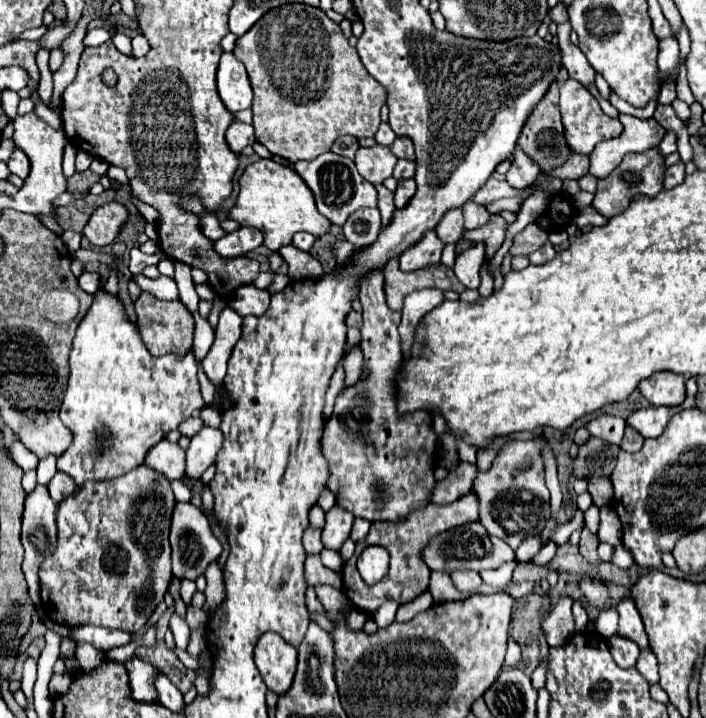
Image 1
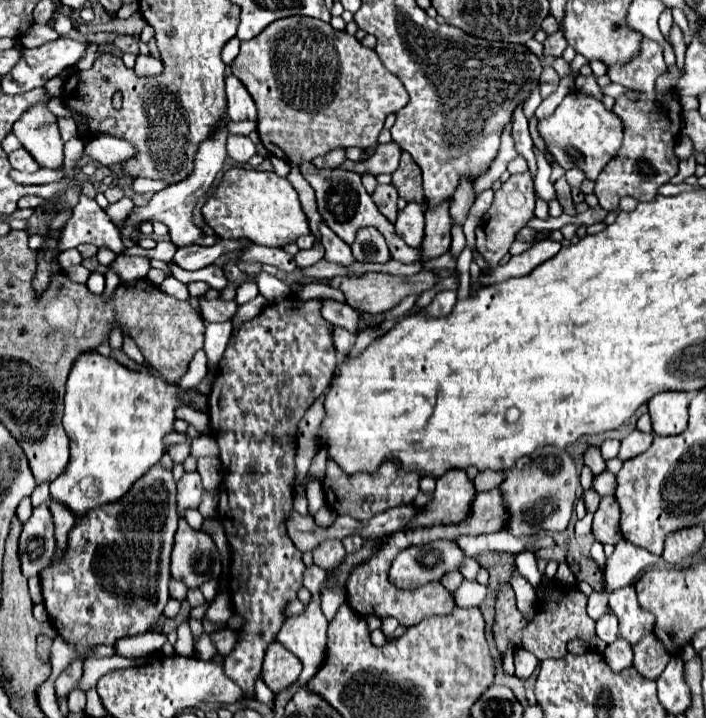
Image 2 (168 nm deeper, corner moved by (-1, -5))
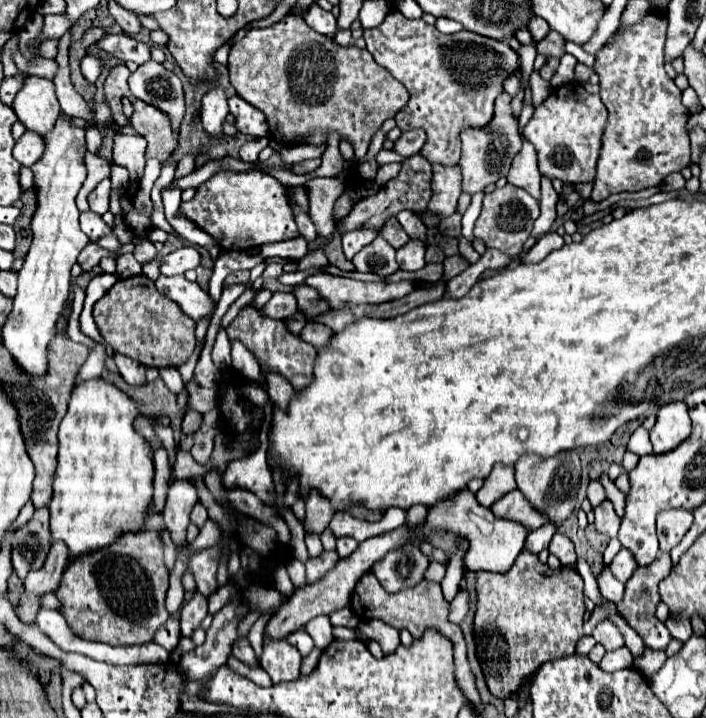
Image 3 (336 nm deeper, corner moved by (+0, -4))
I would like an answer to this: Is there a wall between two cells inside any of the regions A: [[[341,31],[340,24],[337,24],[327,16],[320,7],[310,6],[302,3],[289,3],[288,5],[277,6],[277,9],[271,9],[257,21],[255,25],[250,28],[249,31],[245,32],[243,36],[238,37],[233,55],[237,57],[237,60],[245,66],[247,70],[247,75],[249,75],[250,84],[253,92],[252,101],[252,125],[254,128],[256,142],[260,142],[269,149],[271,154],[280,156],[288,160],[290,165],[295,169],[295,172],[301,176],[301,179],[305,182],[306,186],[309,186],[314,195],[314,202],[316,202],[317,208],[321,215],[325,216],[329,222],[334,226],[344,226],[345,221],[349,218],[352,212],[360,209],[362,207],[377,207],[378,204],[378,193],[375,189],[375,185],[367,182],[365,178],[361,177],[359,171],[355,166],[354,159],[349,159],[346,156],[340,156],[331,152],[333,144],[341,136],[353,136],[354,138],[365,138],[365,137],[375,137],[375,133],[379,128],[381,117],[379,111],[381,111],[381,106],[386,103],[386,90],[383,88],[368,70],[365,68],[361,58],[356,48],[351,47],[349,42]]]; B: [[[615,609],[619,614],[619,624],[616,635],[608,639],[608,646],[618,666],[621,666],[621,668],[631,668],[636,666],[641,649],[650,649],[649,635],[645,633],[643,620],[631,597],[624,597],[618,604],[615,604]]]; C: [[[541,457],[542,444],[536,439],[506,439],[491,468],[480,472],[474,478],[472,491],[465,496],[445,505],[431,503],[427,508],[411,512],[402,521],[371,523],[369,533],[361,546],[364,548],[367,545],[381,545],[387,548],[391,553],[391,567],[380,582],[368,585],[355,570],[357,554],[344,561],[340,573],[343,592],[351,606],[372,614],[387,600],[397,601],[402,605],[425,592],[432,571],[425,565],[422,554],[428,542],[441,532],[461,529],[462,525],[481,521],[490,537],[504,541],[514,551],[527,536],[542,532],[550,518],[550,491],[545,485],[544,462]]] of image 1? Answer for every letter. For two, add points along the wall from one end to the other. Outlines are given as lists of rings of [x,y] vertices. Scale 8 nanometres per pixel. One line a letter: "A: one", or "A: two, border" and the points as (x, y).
A: two, border (330, 151), (321, 153), (310, 160), (297, 160), (292, 165)
B: two, border (616, 635), (627, 637), (640, 649)
C: two, border (471, 491), (476, 495), (478, 502), (478, 520)

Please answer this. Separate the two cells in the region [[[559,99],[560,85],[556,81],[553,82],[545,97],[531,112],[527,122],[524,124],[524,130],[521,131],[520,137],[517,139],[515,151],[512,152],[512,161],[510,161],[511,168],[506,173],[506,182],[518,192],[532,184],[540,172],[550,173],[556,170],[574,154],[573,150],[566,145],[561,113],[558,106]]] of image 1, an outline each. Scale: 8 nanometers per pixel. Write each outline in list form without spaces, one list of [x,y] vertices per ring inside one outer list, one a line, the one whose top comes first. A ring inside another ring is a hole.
[[[553,82],[545,97],[537,104],[537,107],[531,112],[527,122],[524,124],[524,130],[521,131],[520,137],[517,139],[516,147],[525,151],[525,154],[534,160],[537,167],[542,172],[550,173],[559,168],[564,162],[568,161],[574,154],[573,150],[566,145],[564,128],[560,109],[558,106],[560,99],[559,82]]]
[[[516,147],[512,152],[511,168],[506,173],[506,182],[518,192],[529,186],[535,181],[535,178],[542,170],[537,167],[532,158],[529,158],[525,151]]]

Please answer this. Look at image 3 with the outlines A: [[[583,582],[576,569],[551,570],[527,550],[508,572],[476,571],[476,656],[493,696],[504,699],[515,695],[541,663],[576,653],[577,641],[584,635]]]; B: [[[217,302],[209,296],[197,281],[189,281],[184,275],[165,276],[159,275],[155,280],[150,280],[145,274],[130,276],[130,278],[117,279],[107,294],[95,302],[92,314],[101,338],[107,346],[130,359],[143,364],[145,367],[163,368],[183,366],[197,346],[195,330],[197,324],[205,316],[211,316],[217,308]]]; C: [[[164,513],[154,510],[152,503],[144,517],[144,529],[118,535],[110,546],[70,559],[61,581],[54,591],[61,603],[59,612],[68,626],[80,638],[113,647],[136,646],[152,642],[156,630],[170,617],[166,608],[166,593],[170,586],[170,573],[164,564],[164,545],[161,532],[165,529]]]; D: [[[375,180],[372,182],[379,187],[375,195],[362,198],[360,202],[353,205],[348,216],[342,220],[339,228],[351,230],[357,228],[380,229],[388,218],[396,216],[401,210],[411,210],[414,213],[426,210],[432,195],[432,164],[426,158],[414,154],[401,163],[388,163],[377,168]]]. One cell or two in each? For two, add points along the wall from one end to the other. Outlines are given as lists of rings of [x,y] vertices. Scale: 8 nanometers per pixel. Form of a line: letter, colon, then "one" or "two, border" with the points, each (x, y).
A: one
B: two, border (154, 282), (159, 292), (172, 299), (195, 322)
C: one
D: two, border (401, 163), (397, 174), (379, 188)

